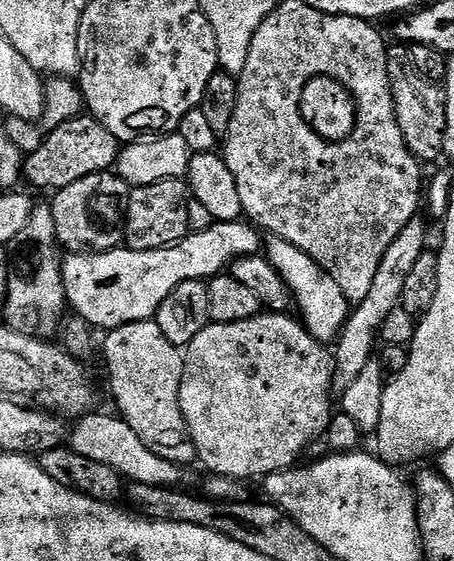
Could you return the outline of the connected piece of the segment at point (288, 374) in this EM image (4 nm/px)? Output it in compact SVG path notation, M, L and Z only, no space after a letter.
M262 312L251 320L239 320L235 324L219 324L218 322L207 325L195 340L191 340L189 346L184 347L185 367L183 368L183 380L179 384L179 408L183 412L183 420L189 429L191 440L195 444L197 462L205 465L210 475L223 478L257 478L263 480L269 474L280 470L288 470L298 465L301 453L312 444L318 441L319 436L324 435L325 429L335 413L335 365L333 358L328 354L326 343L318 342L312 338L308 330L296 317L289 318L288 313L275 314Z

